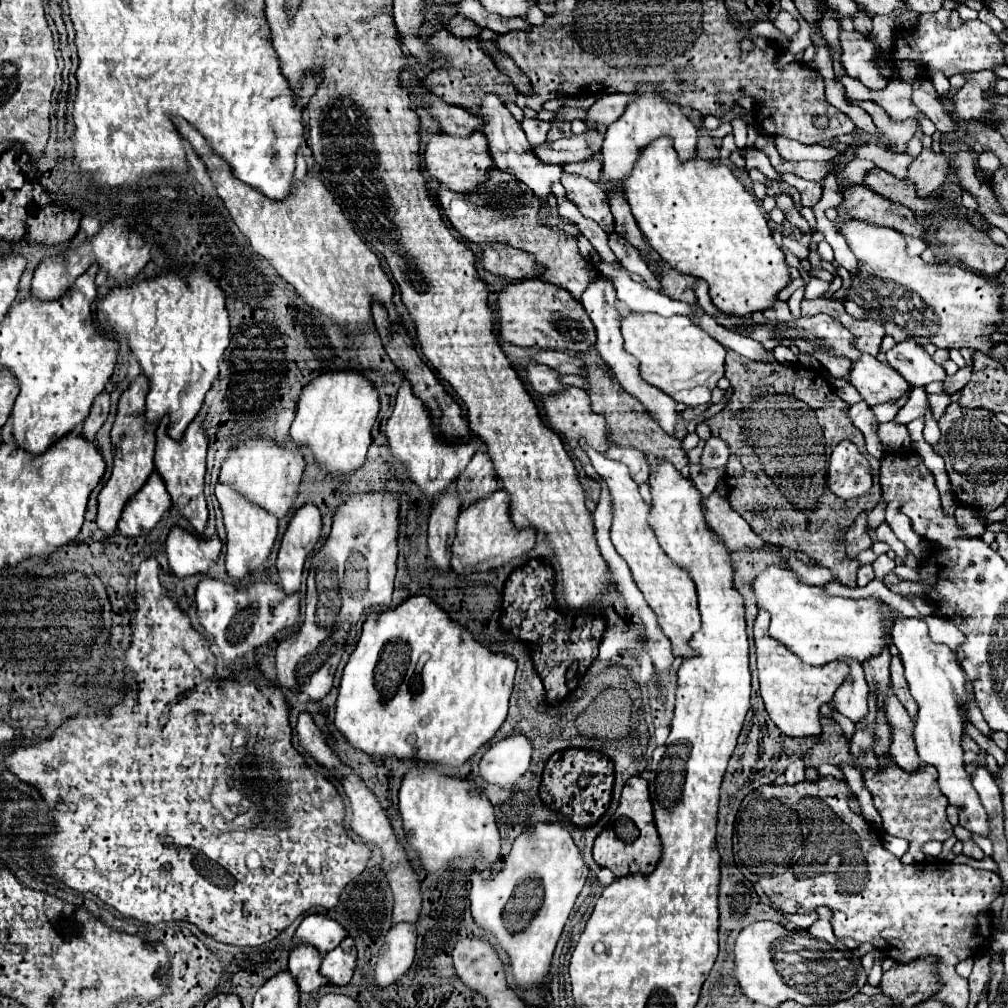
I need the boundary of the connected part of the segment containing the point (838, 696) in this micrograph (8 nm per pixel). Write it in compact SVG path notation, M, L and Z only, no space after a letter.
M840 657L840 661L844 661L850 667L850 677L836 689L834 703L844 717L858 723L868 715L868 685L862 673L862 665L858 665L858 661L846 661L846 657Z

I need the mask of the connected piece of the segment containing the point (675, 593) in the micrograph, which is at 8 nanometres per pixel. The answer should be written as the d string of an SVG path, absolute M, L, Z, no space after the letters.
M582 441L582 449L590 457L596 473L600 475L600 483L608 487L610 499L612 499L612 529L610 529L610 539L618 551L618 555L628 563L634 583L642 591L644 599L652 607L652 611L658 615L658 623L664 631L664 635L672 641L672 651L678 657L688 657L692 649L688 647L690 637L694 631L700 629L700 613L698 613L698 603L696 603L696 589L688 573L680 569L666 553L660 549L660 543L656 539L654 529L648 523L650 517L650 505L644 503L644 499L638 493L636 481L630 477L628 469L624 463L612 461L604 457L604 453L598 453L594 447L586 445Z

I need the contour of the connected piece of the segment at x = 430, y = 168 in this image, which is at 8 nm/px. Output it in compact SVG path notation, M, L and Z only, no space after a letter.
M474 131L466 137L458 137L450 133L434 133L424 151L424 167L426 167L426 173L436 181L440 181L444 187L458 193L470 193L482 181L486 181L486 171L492 169L494 165L488 153L488 143L484 133Z

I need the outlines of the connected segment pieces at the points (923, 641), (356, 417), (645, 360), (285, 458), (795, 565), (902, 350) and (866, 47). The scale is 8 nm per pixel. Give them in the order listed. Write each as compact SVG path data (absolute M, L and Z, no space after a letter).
M898 617L892 627L892 641L900 651L904 663L904 675L910 685L910 693L918 703L918 717L914 725L914 743L920 757L920 763L934 765L938 769L938 785L940 791L948 797L952 805L958 807L960 825L972 833L988 835L988 815L974 793L968 773L964 771L960 735L962 735L962 703L966 673L960 669L956 661L956 653L946 645L934 643L928 635L928 625L918 617Z
M354 371L324 373L302 389L296 419L290 427L290 437L298 447L310 449L316 463L326 469L326 473L354 473L366 461L366 451L372 443L370 431L378 411L378 393L362 375Z
M628 313L620 319L620 329L624 337L624 349L626 353L634 355L640 361L640 375L646 383L658 387L666 395L670 395L678 403L686 403L690 407L710 403L712 389L718 385L718 381L724 377L724 359L726 349L722 343L718 343L714 337L710 337L702 327L694 325L690 317L674 315L674 317L662 317L658 313Z
M262 437L262 439L244 441L234 451L230 451L230 455L226 457L220 469L220 483L230 485L236 493L248 497L248 501L252 501L254 505L282 519L286 517L298 495L302 471L304 471L304 459L300 453L288 451L282 445Z
M796 555L786 557L784 563L786 563L786 567L788 567L790 571L794 571L794 573L798 575L800 581L806 581L808 585L824 585L824 583L828 583L828 581L834 579L834 577L830 575L830 571L826 571L824 567L820 567L820 565L816 565L816 563L804 565L802 561L796 559Z
M902 341L886 353L888 363L912 385L926 387L932 381L944 381L946 371L914 341Z
M842 31L840 37L842 43L842 65L846 69L846 73L854 79L858 79L860 83L864 83L868 89L884 89L888 85L888 81L878 73L878 65L876 65L876 51L874 45L868 41L866 35L860 35L856 31L846 33Z

